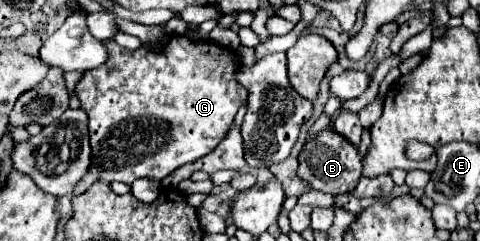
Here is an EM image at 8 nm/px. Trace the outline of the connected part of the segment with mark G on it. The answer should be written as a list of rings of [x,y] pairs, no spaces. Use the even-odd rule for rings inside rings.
[[[174,35],[160,49],[140,45],[138,49],[130,51],[112,39],[104,41],[104,47],[108,51],[104,65],[86,71],[76,83],[80,109],[84,109],[90,119],[90,171],[98,171],[100,181],[104,183],[122,181],[130,185],[140,177],[162,181],[178,167],[194,163],[214,151],[232,127],[238,109],[246,105],[248,91],[236,79],[240,69],[238,55],[212,41],[194,41],[182,35]]]

